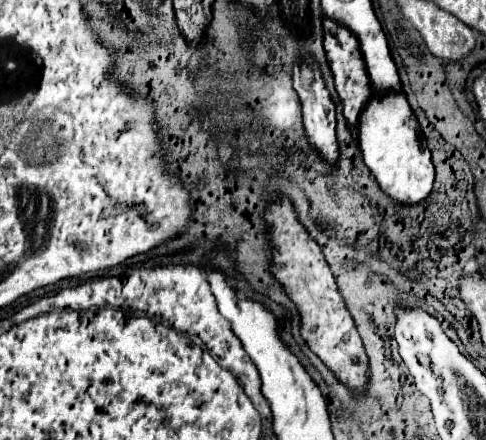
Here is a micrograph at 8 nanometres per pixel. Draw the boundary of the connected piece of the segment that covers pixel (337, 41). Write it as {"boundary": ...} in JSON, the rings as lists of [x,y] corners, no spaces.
{"boundary":[[[323,17],[323,47],[327,51],[327,59],[335,77],[335,89],[343,103],[345,119],[349,123],[349,129],[353,131],[353,137],[357,137],[357,117],[365,105],[365,99],[371,97],[371,85],[365,73],[365,61],[361,61],[361,49],[357,45],[357,37],[353,37],[353,33],[345,29],[345,25]]]}

